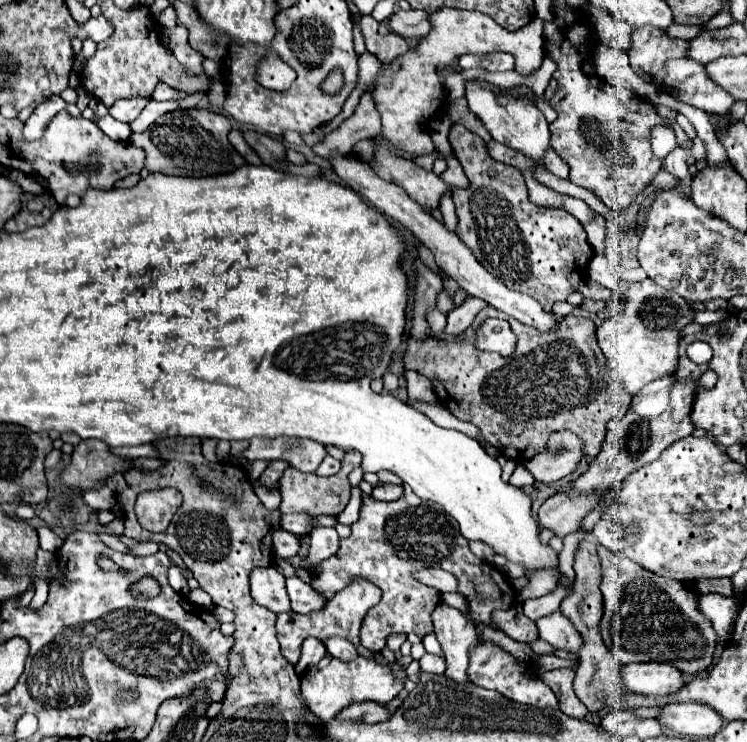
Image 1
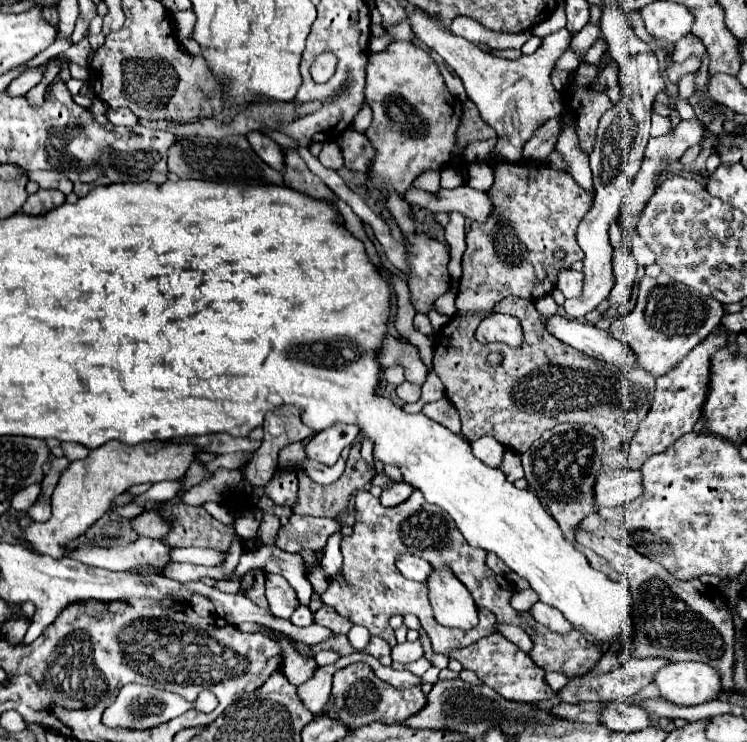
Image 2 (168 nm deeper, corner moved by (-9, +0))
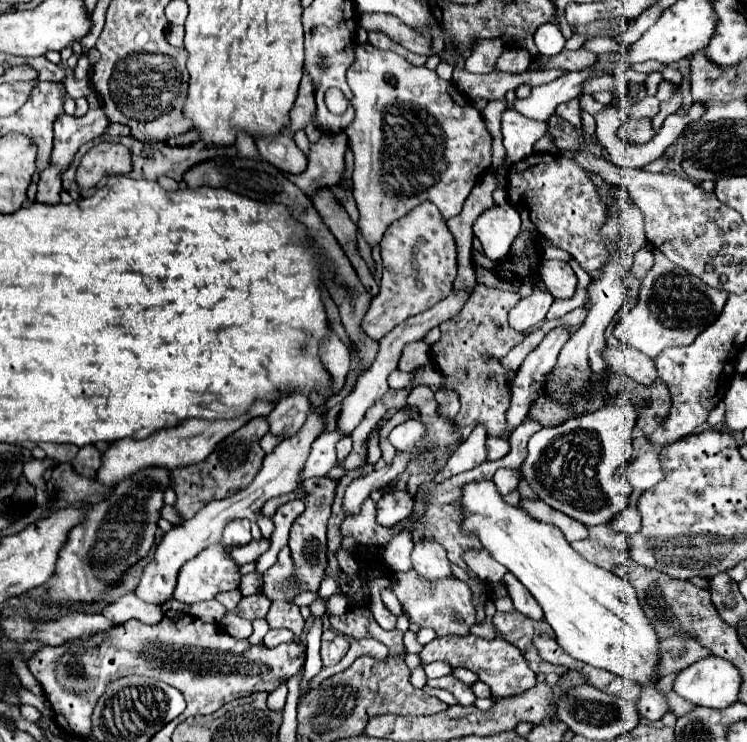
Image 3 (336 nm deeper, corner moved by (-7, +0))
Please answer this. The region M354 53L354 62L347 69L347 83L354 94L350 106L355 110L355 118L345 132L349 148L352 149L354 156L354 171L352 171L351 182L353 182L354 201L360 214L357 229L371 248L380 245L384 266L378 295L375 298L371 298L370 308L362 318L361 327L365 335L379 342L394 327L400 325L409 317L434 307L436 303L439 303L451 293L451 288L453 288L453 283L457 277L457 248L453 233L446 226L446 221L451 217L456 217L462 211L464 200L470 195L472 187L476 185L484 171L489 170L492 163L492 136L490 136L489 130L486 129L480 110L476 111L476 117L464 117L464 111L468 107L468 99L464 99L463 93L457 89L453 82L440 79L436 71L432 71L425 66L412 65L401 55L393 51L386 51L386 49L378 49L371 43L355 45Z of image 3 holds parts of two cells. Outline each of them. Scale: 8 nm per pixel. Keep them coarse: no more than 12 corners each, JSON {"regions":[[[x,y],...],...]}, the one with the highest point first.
{"regions":[[[355,45],[357,229],[456,217],[490,168],[480,110],[436,71]],[[426,201],[387,227],[361,322],[381,341],[451,293],[457,248]]]}

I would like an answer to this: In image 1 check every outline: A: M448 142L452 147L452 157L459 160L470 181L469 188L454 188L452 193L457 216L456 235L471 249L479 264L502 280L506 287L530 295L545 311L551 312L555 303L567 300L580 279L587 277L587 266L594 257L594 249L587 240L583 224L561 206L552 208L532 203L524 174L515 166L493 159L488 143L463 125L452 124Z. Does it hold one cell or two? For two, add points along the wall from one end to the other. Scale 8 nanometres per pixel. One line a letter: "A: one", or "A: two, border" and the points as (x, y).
A: one

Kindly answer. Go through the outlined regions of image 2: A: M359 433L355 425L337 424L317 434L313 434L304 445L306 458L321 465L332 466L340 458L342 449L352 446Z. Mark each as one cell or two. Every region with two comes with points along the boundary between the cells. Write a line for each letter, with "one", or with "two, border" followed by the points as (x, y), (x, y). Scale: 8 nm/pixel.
A: one

